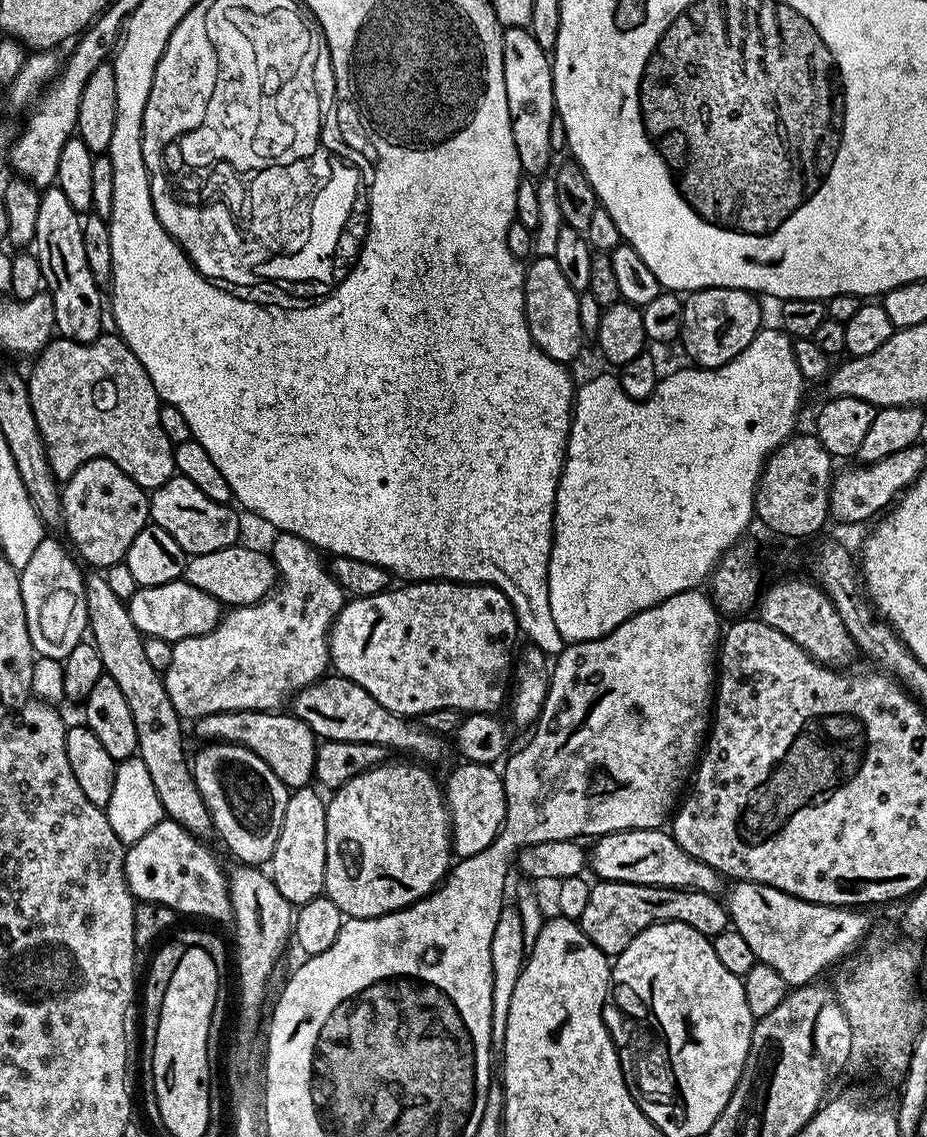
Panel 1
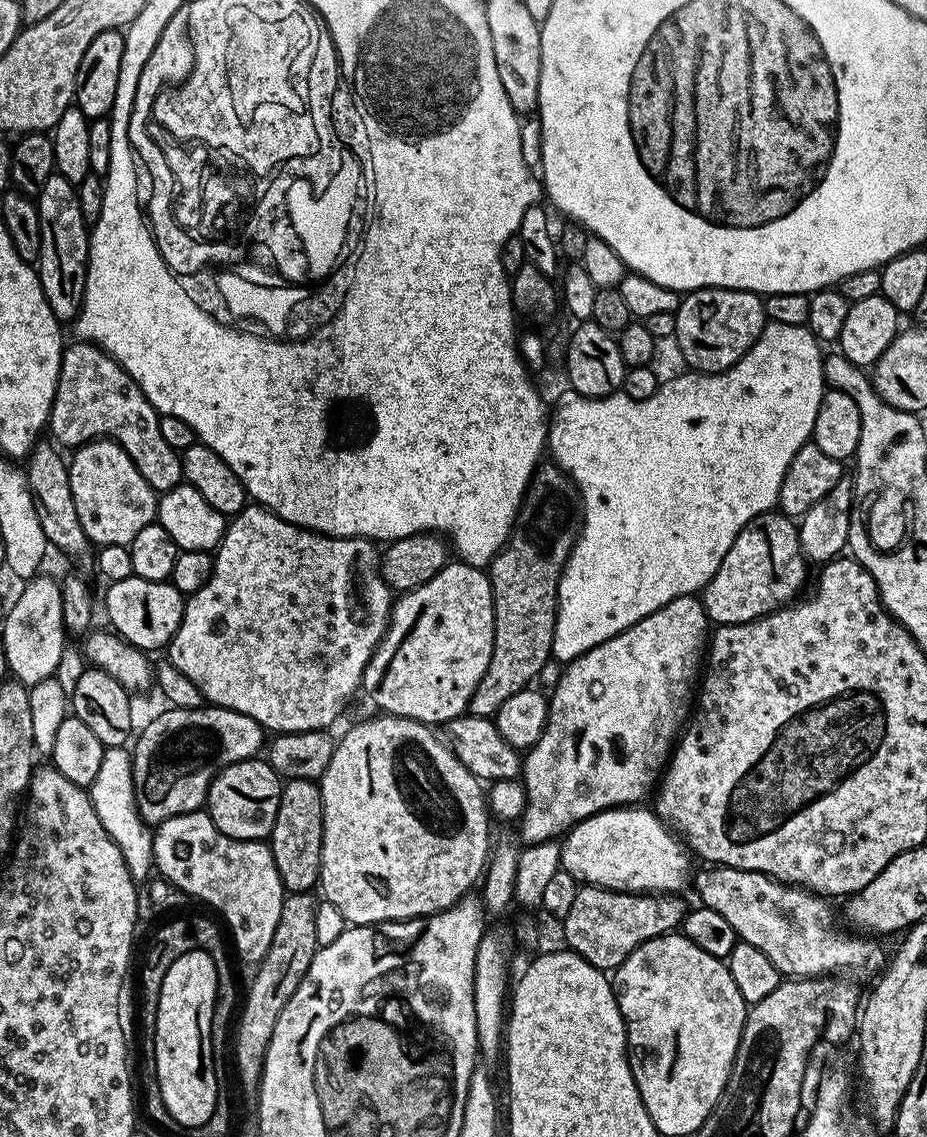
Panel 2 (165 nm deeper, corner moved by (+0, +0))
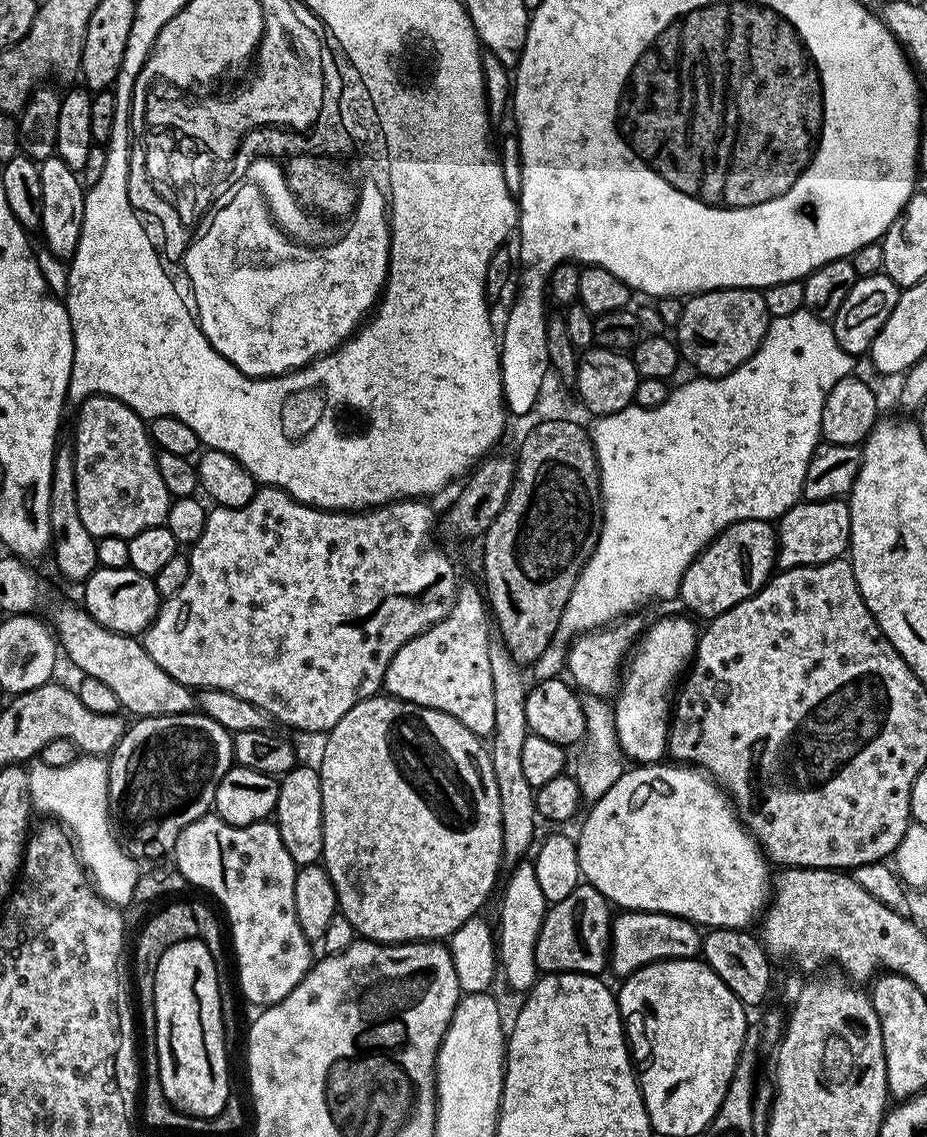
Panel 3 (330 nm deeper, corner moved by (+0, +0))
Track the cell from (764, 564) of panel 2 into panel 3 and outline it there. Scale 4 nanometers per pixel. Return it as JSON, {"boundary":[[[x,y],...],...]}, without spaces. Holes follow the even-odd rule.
{"boundary":[[[739,520],[736,524],[731,524],[726,530],[722,530],[710,543],[705,546],[700,553],[690,562],[690,566],[684,572],[684,577],[680,583],[678,600],[681,600],[687,611],[693,617],[701,618],[705,621],[713,620],[718,614],[738,606],[746,598],[758,594],[764,585],[772,579],[774,569],[777,567],[776,554],[778,551],[778,532],[767,520]]]}

